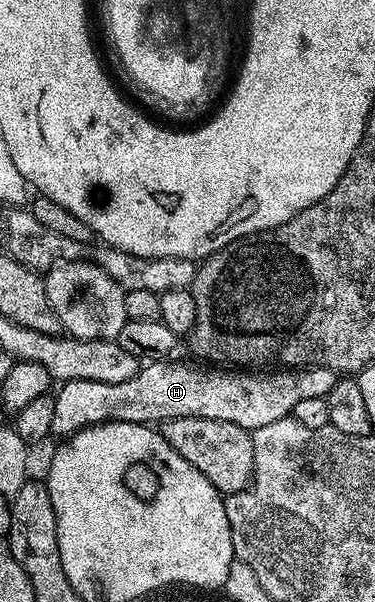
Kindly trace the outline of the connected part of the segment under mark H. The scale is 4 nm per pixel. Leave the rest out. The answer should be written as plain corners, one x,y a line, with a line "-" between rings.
151,360
140,369
137,376
133,376
133,380
125,380
122,384
97,384
97,380
73,380
72,382
62,383
58,387
59,394
54,395
55,409
53,413
52,435
70,436
83,430
87,426
96,426
99,422
141,422
144,424
162,424
173,420
175,417
204,417
207,420
228,421
229,424
239,425
241,428
254,432
257,428
261,428
265,424
273,424
273,420
281,420
291,415
293,408
297,408
300,400
310,400
311,397
326,398
327,393
333,388
333,384
337,381
336,371
329,368
321,368
313,366
310,368
295,368
290,372
279,372
283,374
263,374
258,378
257,375
251,374
255,372
240,372
238,369
231,368
203,368
207,370
198,370
195,366
186,366
183,362
175,362
176,360

